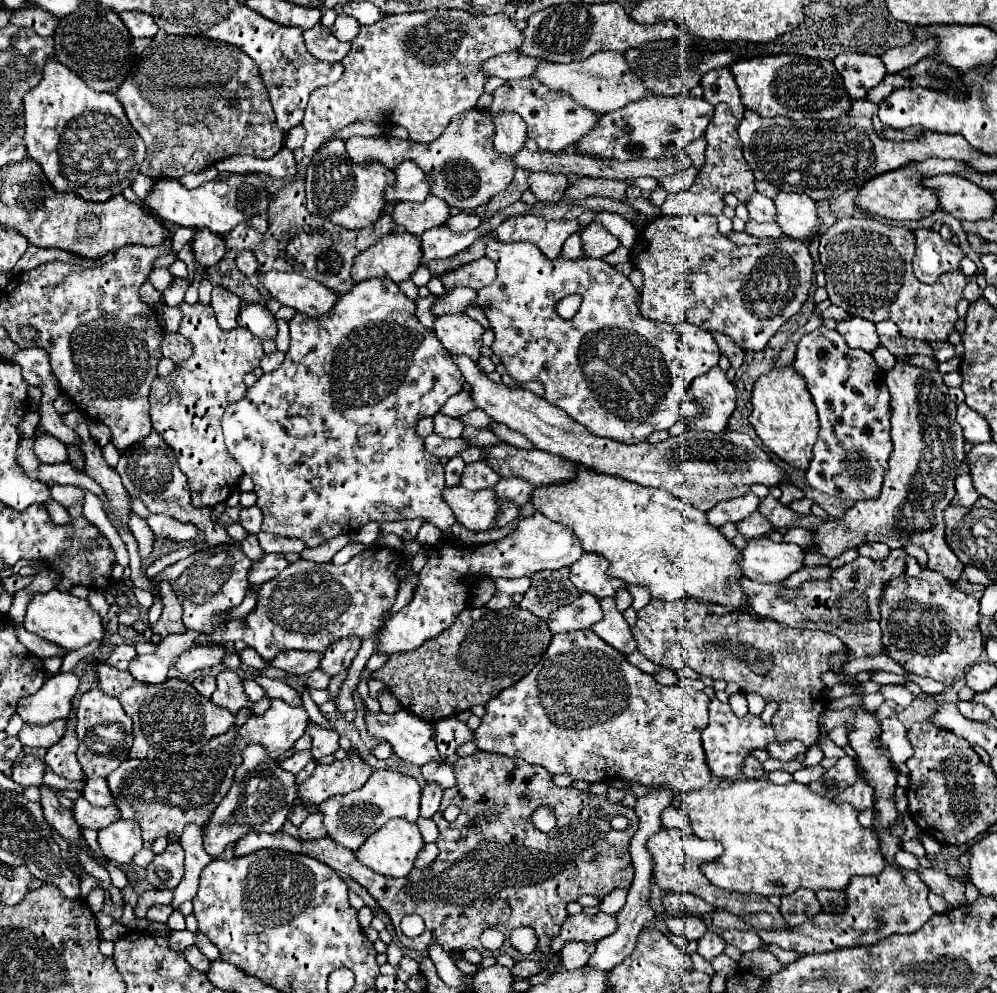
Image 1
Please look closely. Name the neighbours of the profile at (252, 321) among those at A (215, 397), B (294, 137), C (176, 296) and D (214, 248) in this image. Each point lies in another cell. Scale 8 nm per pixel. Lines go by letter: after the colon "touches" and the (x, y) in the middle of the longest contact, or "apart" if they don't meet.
A: touches (250, 332)
B: apart
C: apart
D: apart

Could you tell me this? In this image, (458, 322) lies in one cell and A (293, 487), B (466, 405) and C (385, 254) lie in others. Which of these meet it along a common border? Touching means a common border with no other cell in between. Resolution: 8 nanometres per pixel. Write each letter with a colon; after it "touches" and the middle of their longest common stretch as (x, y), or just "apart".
A: touches (440, 341)
B: apart
C: apart

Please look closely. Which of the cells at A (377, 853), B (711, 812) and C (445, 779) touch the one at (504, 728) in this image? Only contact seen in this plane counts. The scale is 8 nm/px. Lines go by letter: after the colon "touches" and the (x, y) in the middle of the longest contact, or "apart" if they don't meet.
A: apart
B: touches (696, 789)
C: apart

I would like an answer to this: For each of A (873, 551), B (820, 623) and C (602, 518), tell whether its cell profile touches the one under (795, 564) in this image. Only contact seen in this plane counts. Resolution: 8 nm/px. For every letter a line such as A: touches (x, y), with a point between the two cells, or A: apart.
A: apart
B: touches (760, 582)
C: touches (740, 561)

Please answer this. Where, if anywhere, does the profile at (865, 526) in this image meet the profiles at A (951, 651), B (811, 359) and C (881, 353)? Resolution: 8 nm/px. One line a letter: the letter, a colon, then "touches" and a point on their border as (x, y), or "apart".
A: touches (942, 574)
B: touches (891, 441)
C: touches (894, 367)

